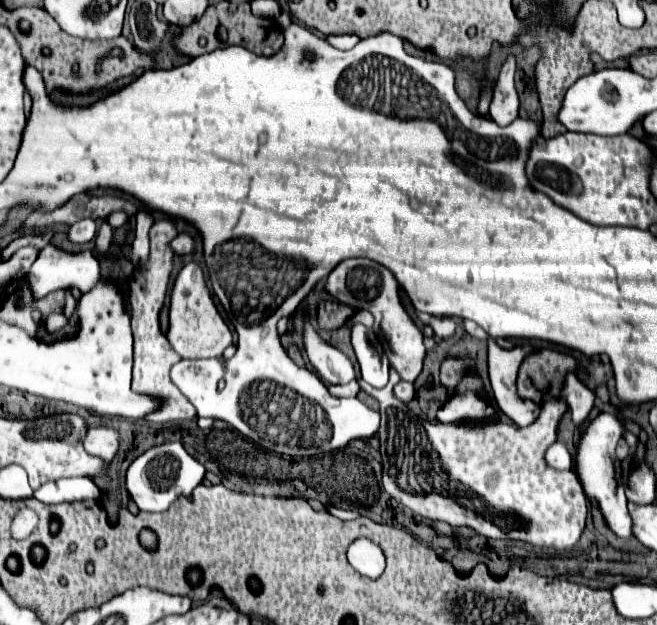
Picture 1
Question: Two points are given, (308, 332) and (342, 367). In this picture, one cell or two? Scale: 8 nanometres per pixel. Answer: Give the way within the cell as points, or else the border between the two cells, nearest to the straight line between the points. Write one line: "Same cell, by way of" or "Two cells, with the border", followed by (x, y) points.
Same cell, by way of (334, 358)

